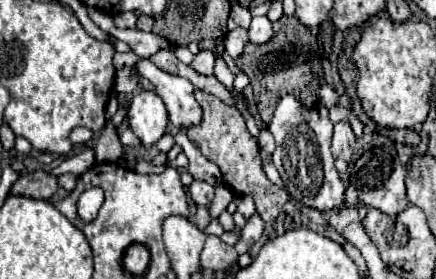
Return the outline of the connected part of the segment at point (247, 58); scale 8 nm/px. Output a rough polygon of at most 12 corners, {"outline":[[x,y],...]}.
{"outline":[[280,17],[236,65],[250,77],[264,125],[294,95],[318,107],[318,41],[296,17]]}

